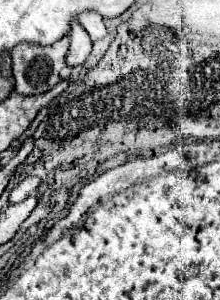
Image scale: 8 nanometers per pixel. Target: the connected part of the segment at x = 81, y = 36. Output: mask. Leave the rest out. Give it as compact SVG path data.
M78 20L72 22L72 30L70 30L70 50L66 54L66 66L74 68L86 62L86 58L90 56L92 50L92 42L88 32L78 24Z

